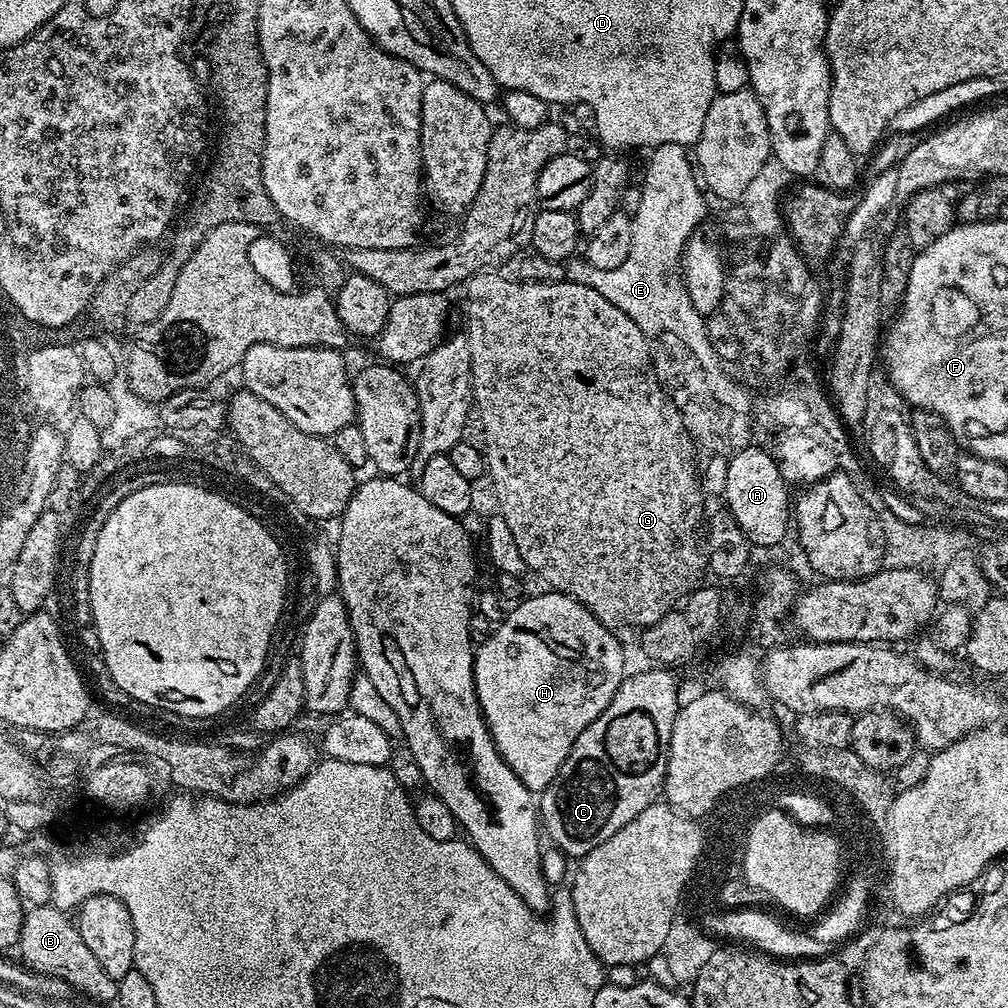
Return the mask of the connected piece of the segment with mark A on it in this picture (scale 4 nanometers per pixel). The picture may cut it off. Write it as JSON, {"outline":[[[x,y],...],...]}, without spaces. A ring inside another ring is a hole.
{"outline":[[[741,447],[731,453],[722,500],[728,511],[734,514],[738,526],[742,526],[742,530],[753,545],[757,549],[768,547],[771,549],[783,538],[790,525],[789,485],[782,478],[770,453],[763,448],[747,447]]]}

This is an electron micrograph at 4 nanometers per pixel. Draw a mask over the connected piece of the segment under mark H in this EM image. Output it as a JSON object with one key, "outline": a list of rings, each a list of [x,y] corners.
{"outline":[[[544,590],[541,596],[520,600],[512,613],[479,641],[472,657],[473,682],[481,714],[488,724],[492,742],[506,765],[532,794],[539,794],[554,782],[562,762],[570,754],[578,734],[610,706],[610,698],[623,682],[624,644],[586,606],[564,592]]]}

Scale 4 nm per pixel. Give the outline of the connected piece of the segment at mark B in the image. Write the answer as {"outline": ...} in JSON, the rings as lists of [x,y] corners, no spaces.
{"outline":[[[32,906],[25,911],[18,949],[27,967],[33,973],[42,976],[53,976],[63,981],[70,989],[77,988],[89,1001],[115,1001],[117,980],[110,978],[102,966],[98,966],[98,958],[82,942],[82,934],[75,923],[68,920],[69,913],[55,906]]]}

